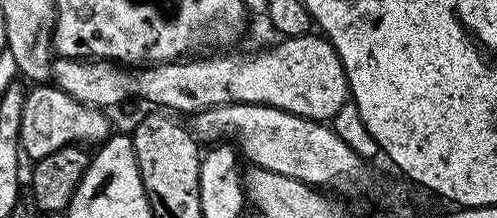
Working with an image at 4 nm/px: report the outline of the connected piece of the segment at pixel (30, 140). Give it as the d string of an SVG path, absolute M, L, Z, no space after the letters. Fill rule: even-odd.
M46 83L30 88L24 101L20 125L20 148L22 152L36 161L47 157L56 149L72 145L92 145L104 142L111 133L106 112L73 99L59 87Z

